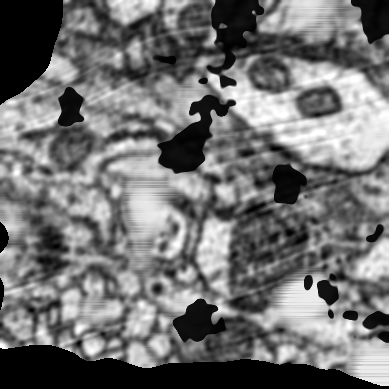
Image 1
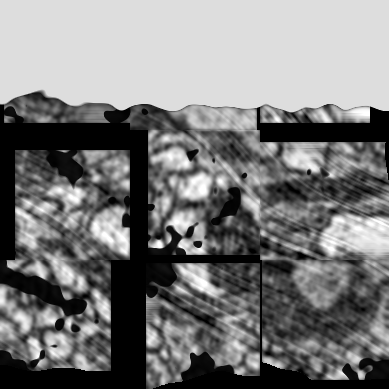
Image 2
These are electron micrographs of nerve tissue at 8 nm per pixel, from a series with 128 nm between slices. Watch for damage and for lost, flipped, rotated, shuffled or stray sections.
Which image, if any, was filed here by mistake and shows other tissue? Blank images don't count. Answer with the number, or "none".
none

